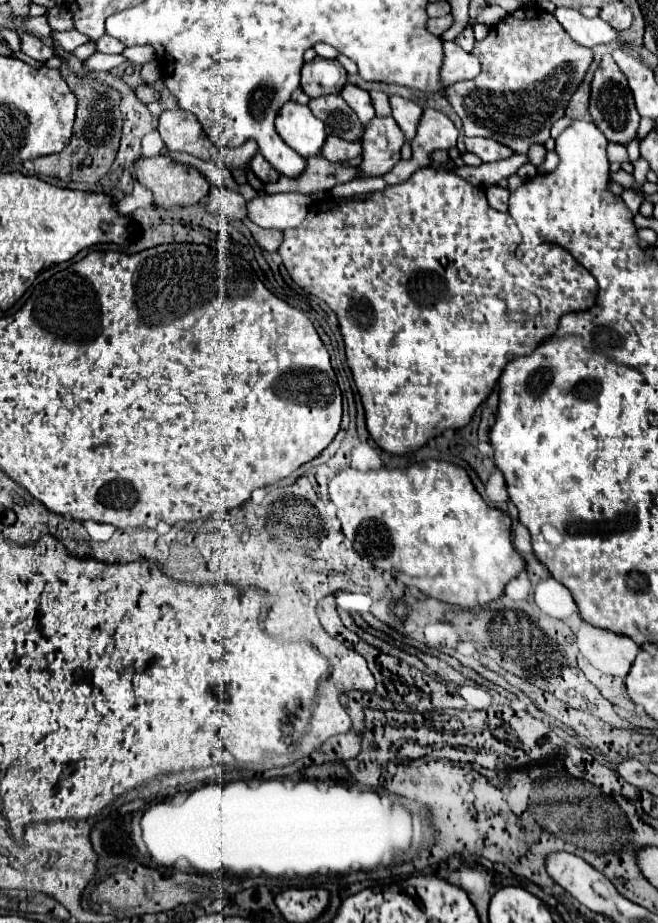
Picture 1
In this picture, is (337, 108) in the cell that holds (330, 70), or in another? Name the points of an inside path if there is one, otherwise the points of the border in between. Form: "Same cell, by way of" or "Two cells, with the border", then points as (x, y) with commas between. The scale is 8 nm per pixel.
Two cells, with the border (311, 98), (322, 97), (323, 95), (330, 94), (341, 94)

